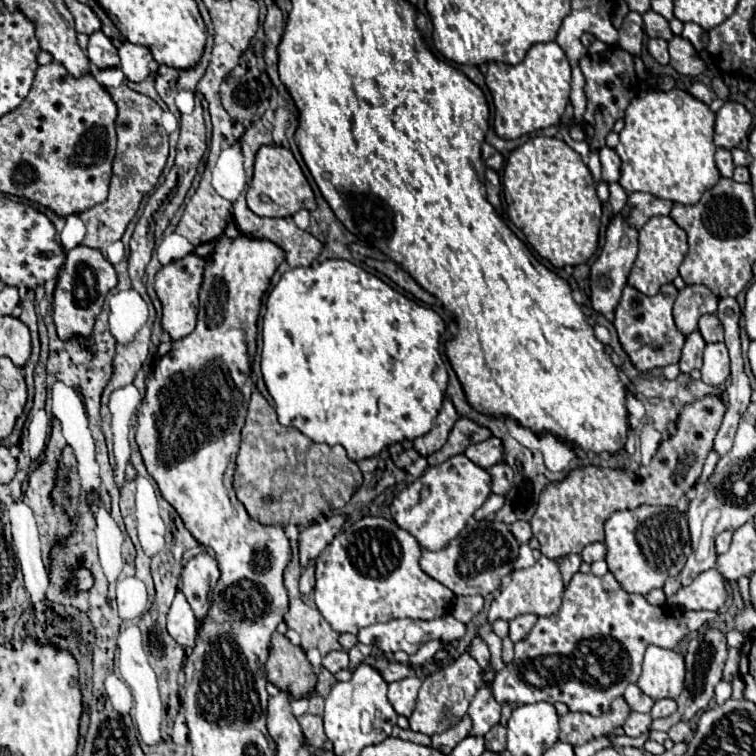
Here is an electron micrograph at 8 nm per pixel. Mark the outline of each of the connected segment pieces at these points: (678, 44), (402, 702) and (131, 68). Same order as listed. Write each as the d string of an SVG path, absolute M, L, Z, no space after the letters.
M675 36L669 42L669 66L677 70L679 74L687 76L697 76L703 72L709 72L709 66L697 56L693 44L681 36Z
M415 674L407 676L405 680L389 684L389 702L397 714L403 714L407 718L411 716L417 702L419 686L421 686L421 680Z
M123 42L119 48L119 58L121 58L119 68L123 70L127 80L141 82L149 76L149 62L153 60L149 48L131 44L131 42Z

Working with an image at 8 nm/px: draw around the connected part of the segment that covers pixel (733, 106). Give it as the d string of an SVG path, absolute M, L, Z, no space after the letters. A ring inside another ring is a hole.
M725 102L717 112L715 122L715 146L731 150L748 135L752 116L739 102Z

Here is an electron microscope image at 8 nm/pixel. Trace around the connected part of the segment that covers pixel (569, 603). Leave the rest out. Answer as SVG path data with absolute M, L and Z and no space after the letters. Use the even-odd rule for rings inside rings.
M577 572L565 588L563 604L559 612L547 618L539 618L529 636L515 644L513 662L497 672L495 680L489 684L491 694L499 704L535 704L535 702L563 702L571 712L587 712L591 716L599 716L609 710L611 702L625 692L625 688L639 680L643 654L649 644L661 644L663 648L675 648L687 636L699 632L709 620L713 620L718 612L677 610L669 606L651 606L641 594L627 594L615 576L609 572L603 578L595 574Z

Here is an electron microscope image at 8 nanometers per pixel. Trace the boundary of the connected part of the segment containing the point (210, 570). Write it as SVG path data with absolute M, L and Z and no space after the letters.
M207 552L191 558L181 572L181 592L191 604L197 620L203 620L209 612L209 592L217 584L221 572L217 560Z

